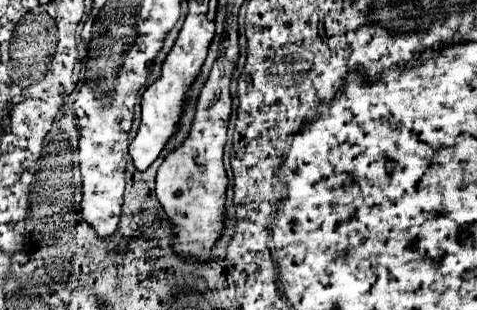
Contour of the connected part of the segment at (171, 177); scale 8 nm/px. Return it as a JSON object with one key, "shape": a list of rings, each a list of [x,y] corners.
{"shape":[[[223,59],[221,65],[213,65],[197,99],[195,119],[187,139],[173,149],[157,171],[157,199],[173,221],[177,239],[173,249],[181,255],[193,255],[201,261],[209,259],[209,249],[221,235],[223,227],[223,203],[227,189],[227,175],[223,169],[223,147],[227,139],[227,123],[231,115],[229,79],[237,59]]]}

